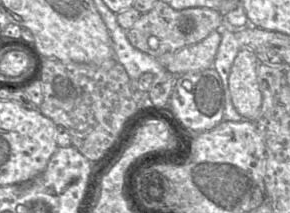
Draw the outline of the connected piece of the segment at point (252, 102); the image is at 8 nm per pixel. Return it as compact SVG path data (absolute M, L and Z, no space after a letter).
M241 49L234 59L228 77L228 91L233 106L244 119L250 121L257 119L262 104L257 79L259 63L254 51Z

